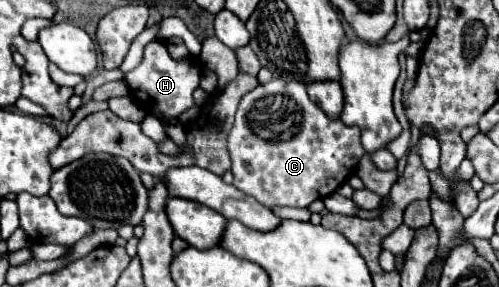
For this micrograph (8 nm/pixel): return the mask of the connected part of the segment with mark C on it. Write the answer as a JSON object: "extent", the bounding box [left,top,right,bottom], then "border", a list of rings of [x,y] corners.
{"extent":[228,78,364,208],"border":[[[274,78],[268,84],[258,84],[252,92],[244,94],[236,112],[236,122],[228,136],[228,152],[232,158],[234,186],[268,208],[306,208],[318,198],[326,198],[354,174],[356,164],[364,154],[360,146],[360,128],[344,126],[340,120],[330,120],[324,110],[308,98],[304,84],[286,82],[282,78]]]}

